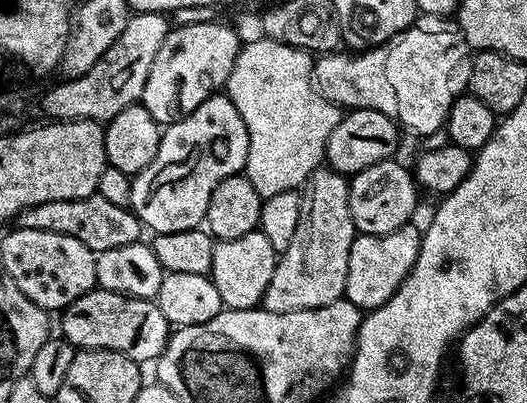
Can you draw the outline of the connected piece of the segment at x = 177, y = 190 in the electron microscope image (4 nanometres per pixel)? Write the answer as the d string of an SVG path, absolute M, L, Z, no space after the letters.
M212 95L192 115L162 129L156 159L144 171L133 174L129 208L151 234L199 228L205 222L212 191L224 179L245 170L249 142L248 127L230 98Z

